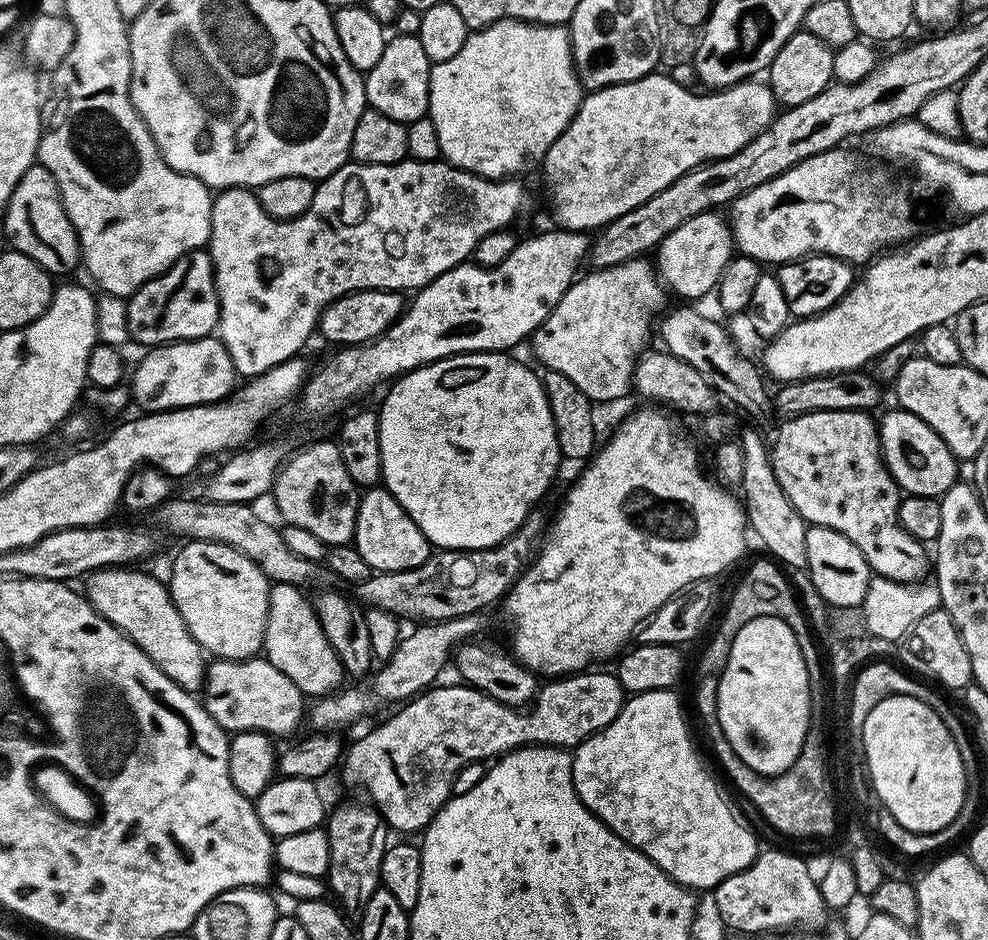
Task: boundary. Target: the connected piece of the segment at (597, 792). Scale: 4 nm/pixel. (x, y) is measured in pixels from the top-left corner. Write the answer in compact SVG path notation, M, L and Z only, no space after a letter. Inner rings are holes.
M669 690L633 695L614 722L576 745L571 753L572 781L580 801L611 832L646 854L677 884L693 890L714 890L730 874L754 863L758 855L756 836L736 817L715 778L704 769L676 694Z

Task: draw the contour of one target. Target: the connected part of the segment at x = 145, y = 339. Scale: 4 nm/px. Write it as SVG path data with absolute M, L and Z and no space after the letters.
M197 250L180 256L165 272L148 280L128 300L128 335L144 346L174 344L177 340L197 340L213 335L220 322L220 303L216 293L216 280L212 268L212 257L207 251Z

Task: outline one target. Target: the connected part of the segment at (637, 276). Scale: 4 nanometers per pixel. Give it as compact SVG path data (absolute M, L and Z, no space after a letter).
M648 258L589 273L573 280L554 310L532 333L530 345L547 371L566 374L589 400L620 400L633 387L636 365L649 347L648 335L653 335L654 321L665 311L666 288Z

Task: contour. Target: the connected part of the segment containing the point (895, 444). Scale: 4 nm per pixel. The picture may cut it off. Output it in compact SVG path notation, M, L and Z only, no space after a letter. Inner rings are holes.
M899 406L893 407L893 409L893 412L886 413L882 418L879 417L878 427L880 429L880 453L884 455L884 464L890 470L894 482L899 486L901 493L910 496L934 496L937 498L943 496L950 490L950 486L954 486L958 482L956 455L946 446L946 442L942 442L939 434L930 430L930 426L926 426L926 422L922 422L922 418L904 411Z

